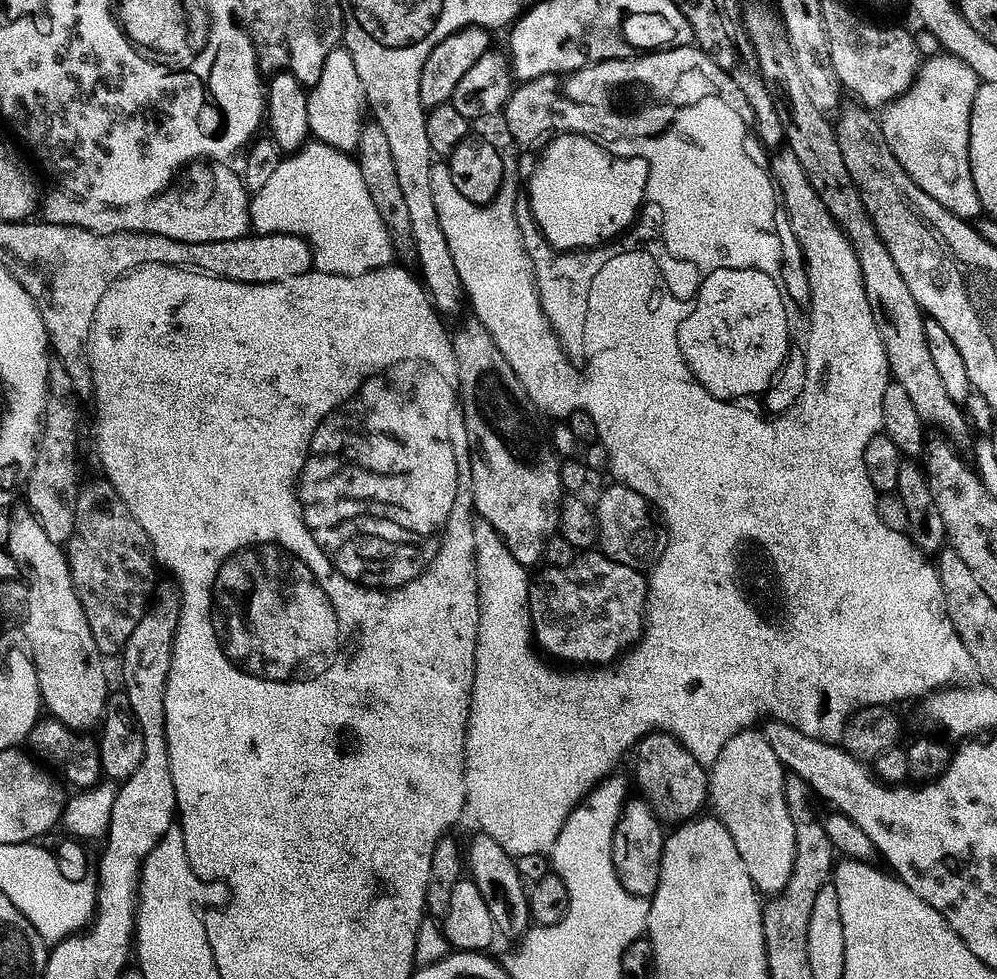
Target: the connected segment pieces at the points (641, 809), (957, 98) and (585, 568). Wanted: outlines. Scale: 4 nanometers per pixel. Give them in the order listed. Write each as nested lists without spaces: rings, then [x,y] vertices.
[[[643,799],[625,803],[620,820],[614,830],[612,861],[618,874],[618,882],[630,894],[651,901],[662,878],[662,858],[664,857],[665,827],[656,819],[655,813]]]
[[[939,54],[933,60],[925,59],[912,89],[887,105],[879,117],[885,140],[890,150],[901,164],[908,164],[906,172],[934,201],[941,203],[946,210],[956,208],[976,208],[979,198],[971,170],[971,108],[975,95],[981,86],[981,80],[956,57]]]
[[[584,554],[576,563],[563,569],[564,597],[552,600],[548,592],[531,593],[532,626],[534,640],[552,656],[560,660],[573,660],[576,666],[608,666],[621,659],[625,650],[640,643],[646,631],[646,580],[636,568],[622,566],[606,555]]]

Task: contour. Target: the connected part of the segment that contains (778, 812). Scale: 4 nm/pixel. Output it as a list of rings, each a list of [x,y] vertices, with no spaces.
[[[741,730],[724,741],[724,748],[718,754],[718,758],[711,761],[710,808],[716,811],[713,812],[715,819],[724,824],[730,838],[734,838],[734,846],[738,846],[738,854],[742,854],[746,874],[752,880],[756,891],[765,897],[768,895],[768,898],[775,898],[790,882],[790,874],[794,870],[796,857],[794,822],[790,818],[790,810],[784,793],[786,769],[778,762],[778,754],[774,754],[770,742],[766,742],[763,731],[748,731]]]

